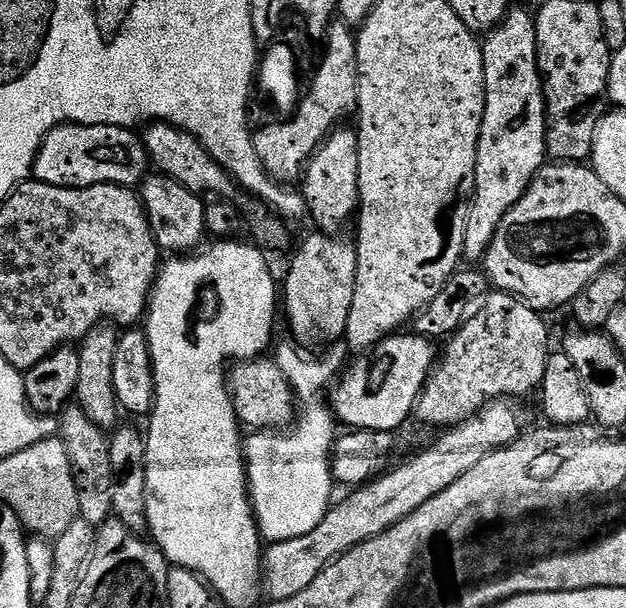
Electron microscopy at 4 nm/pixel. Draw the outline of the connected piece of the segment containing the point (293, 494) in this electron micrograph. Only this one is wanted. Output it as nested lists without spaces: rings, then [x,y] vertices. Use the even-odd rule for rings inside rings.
[[[332,346],[327,349],[329,352],[325,356],[303,356],[300,353],[303,351],[299,347],[291,347],[278,349],[274,353],[274,359],[298,401],[298,415],[294,423],[287,430],[253,431],[249,435],[252,437],[249,440],[247,437],[242,444],[244,466],[248,473],[248,499],[252,502],[256,526],[260,530],[261,537],[273,544],[286,542],[290,538],[302,538],[302,534],[310,534],[310,530],[314,530],[314,526],[318,526],[318,522],[322,522],[322,518],[327,514],[330,501],[333,499],[332,488],[334,489],[332,450],[338,439],[338,431],[336,432],[338,421],[332,414],[328,391],[333,378],[345,363],[345,349]]]

